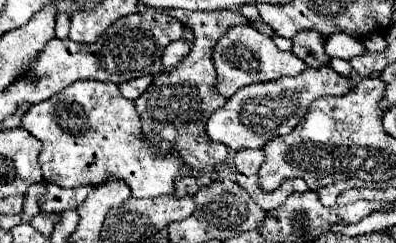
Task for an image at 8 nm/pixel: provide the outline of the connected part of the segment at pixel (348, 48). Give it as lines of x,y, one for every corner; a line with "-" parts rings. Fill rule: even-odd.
333,33
325,37
325,53
329,57
339,57
339,59
351,59
355,55
363,55
367,49
361,43
361,39
345,35
345,33

